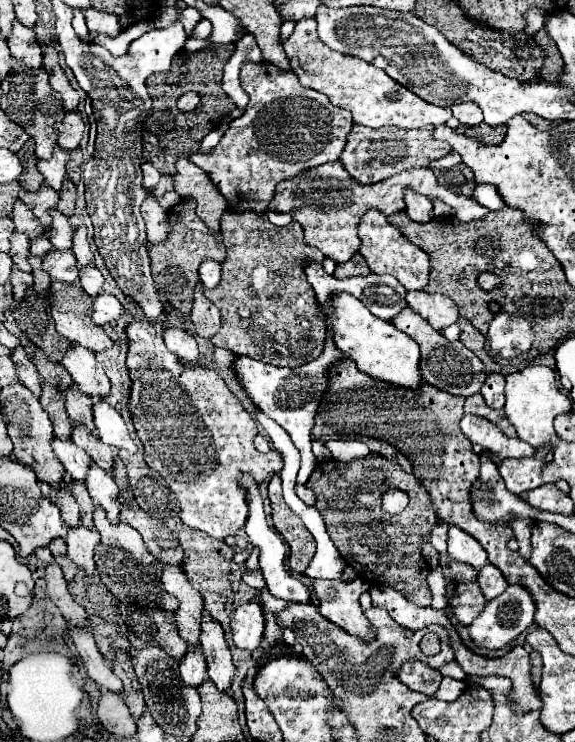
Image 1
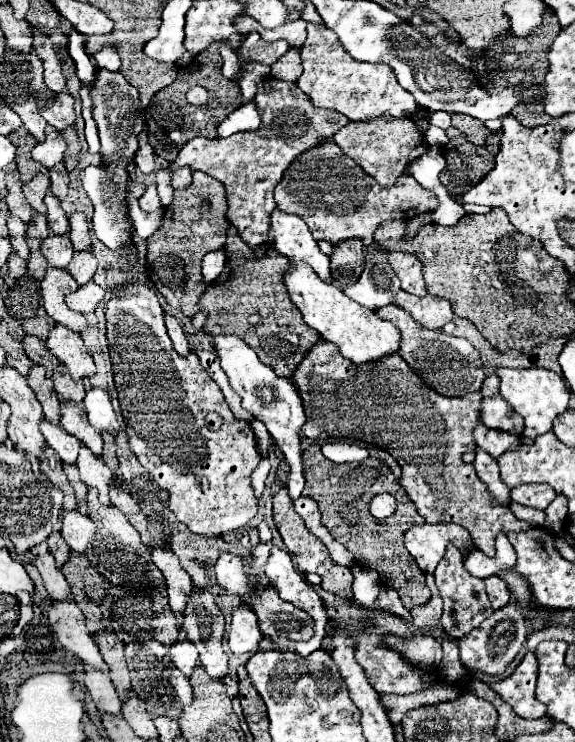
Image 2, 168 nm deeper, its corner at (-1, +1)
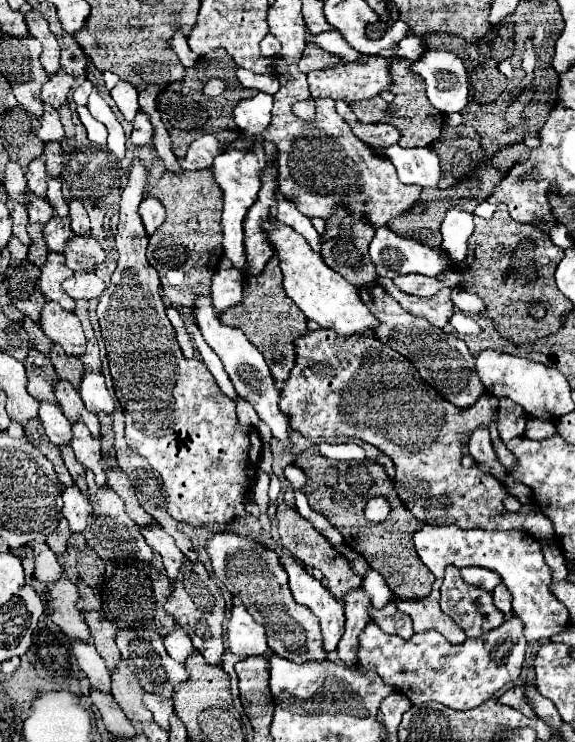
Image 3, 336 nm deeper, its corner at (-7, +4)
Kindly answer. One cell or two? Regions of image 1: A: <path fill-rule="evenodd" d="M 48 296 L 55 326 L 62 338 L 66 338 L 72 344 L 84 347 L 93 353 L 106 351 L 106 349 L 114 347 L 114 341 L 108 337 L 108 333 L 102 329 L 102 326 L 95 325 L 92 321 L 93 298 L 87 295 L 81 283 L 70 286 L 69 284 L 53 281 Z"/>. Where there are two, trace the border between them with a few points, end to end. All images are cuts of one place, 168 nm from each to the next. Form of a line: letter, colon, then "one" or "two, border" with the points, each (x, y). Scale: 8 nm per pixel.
A: one

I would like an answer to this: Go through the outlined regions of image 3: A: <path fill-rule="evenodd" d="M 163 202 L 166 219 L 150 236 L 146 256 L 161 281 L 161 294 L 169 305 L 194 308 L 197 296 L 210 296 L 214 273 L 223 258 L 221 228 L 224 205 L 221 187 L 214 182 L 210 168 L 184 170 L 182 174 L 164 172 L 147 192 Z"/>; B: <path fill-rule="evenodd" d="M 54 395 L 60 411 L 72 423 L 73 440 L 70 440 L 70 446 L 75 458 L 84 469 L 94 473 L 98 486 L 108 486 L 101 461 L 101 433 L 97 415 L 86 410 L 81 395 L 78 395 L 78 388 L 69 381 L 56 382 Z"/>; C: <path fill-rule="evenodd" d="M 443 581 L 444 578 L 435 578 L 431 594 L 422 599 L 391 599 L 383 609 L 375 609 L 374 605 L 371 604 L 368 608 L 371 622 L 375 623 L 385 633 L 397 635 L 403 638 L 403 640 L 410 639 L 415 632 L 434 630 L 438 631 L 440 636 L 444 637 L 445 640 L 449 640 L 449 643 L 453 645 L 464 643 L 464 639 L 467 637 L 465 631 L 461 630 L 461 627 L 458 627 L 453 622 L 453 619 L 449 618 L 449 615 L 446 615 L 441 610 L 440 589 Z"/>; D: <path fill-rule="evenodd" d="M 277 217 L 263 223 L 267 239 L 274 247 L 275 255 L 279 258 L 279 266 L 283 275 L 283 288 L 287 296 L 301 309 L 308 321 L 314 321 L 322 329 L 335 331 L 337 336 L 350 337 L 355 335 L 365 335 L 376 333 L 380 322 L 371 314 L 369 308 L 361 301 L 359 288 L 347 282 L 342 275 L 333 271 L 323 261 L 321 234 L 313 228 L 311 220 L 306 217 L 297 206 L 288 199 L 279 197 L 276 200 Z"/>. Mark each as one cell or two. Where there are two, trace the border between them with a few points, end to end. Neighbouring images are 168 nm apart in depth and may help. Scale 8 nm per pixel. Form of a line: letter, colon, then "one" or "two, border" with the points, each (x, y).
A: one
B: two, border (72, 424), (74, 422), (82, 422), (88, 428), (89, 433), (94, 438), (99, 439)
C: two, border (395, 599), (396, 606), (411, 619), (415, 631)
D: two, border (272, 220), (287, 224), (300, 234), (319, 254)

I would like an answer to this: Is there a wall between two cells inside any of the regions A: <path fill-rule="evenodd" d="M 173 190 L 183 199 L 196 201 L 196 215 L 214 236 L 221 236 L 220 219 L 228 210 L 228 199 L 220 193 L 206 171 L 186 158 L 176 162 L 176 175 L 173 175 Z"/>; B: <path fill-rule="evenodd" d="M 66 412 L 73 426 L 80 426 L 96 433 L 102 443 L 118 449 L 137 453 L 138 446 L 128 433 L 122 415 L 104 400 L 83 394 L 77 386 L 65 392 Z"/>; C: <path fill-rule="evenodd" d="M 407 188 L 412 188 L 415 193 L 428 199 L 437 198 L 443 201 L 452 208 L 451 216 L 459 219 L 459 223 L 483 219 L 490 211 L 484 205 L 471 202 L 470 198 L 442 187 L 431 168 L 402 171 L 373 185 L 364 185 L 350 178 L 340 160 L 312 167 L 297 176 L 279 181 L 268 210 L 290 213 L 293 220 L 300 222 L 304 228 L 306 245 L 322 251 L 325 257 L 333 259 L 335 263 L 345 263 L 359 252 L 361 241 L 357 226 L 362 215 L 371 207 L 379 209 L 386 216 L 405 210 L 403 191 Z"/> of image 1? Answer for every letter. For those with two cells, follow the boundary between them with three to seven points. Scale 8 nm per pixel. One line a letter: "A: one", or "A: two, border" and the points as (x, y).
A: one
B: two, border (95, 399), (92, 407), (95, 432)
C: one

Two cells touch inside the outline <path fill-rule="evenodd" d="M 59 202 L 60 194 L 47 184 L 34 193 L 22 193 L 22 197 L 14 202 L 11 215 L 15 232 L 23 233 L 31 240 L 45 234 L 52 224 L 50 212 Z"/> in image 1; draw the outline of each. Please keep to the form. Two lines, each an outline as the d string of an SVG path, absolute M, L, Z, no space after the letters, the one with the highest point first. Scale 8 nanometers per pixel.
M43 185L43 187L34 192L22 193L21 201L26 204L26 207L34 213L39 223L46 229L52 224L51 210L55 210L60 202L60 194L54 191L52 187Z
M21 199L14 202L11 219L15 226L15 232L23 233L31 240L37 239L37 237L46 233L46 228L39 223L39 219L26 207Z

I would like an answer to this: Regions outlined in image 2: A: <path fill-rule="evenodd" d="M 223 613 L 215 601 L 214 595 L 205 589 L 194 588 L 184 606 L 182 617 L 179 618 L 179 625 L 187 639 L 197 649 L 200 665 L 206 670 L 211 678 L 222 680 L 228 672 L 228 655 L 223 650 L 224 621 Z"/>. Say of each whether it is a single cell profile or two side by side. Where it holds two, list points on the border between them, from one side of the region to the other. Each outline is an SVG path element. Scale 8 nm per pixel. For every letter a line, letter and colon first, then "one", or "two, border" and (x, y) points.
A: one

